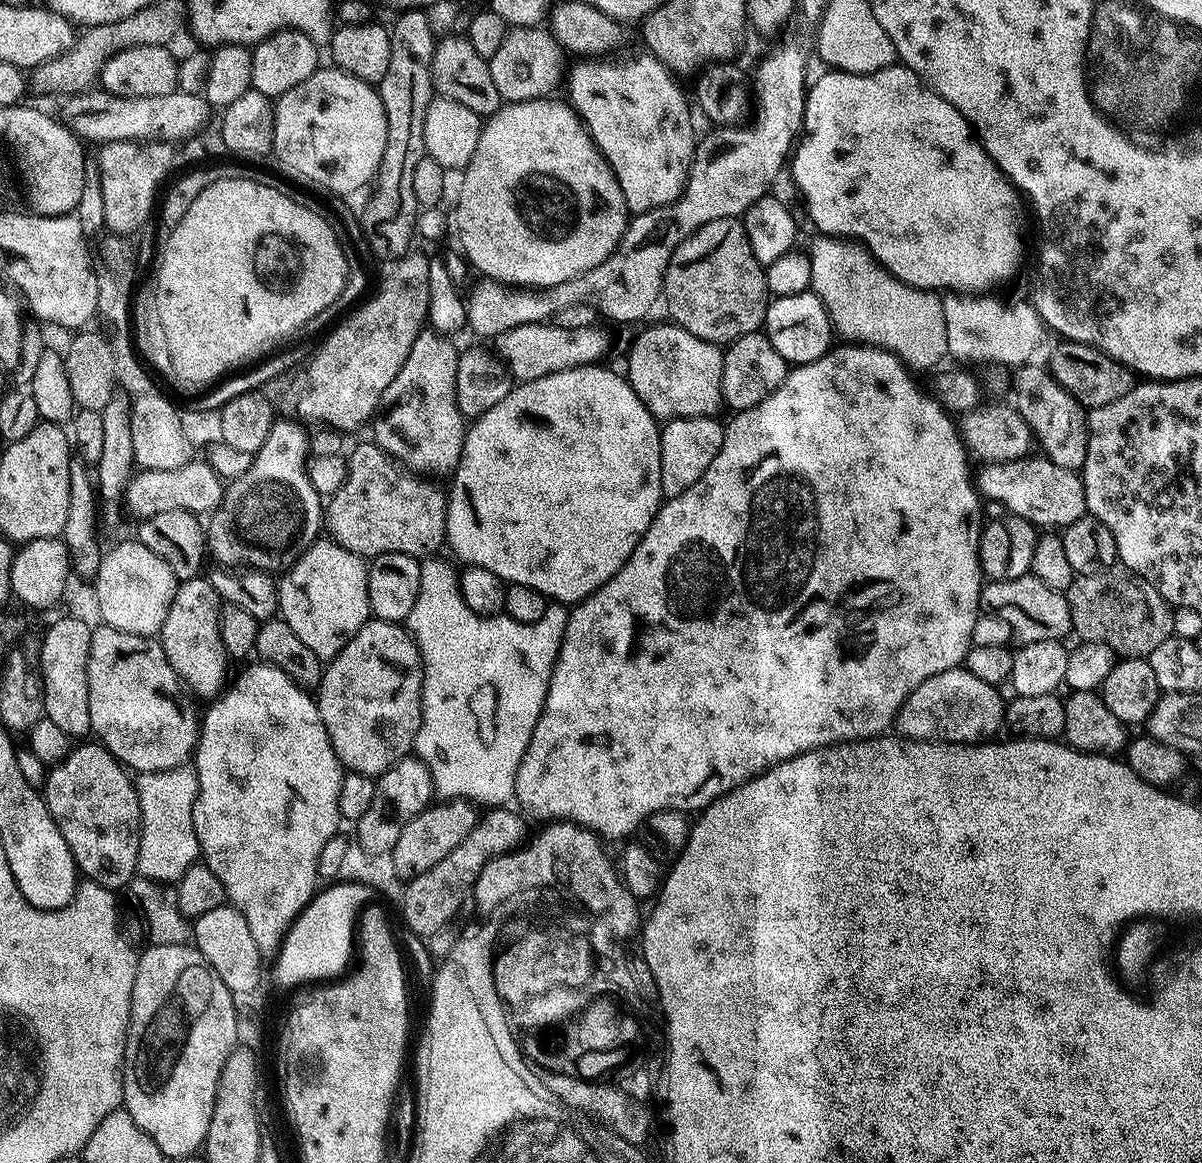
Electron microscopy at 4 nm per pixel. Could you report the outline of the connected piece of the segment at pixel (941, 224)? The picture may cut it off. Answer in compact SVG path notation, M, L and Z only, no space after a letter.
M899 62L891 68L883 68L877 72L853 74L828 70L825 73L825 76L818 77L816 81L812 80L807 89L802 129L804 141L800 140L795 145L790 156L792 176L808 203L808 216L817 228L815 231L825 236L851 238L863 244L887 272L915 288L948 288L944 290L952 294L988 294L993 291L992 284L1006 283L1008 276L1015 274L1016 267L1024 256L1024 208L1020 205L1022 196L1016 185L1005 176L1004 171L992 161L988 151L980 145L968 119L958 110L954 110L954 106L946 102L946 98L928 87L916 72L905 68Z

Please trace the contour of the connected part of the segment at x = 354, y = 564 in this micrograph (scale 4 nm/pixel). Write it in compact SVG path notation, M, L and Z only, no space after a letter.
M318 538L296 559L296 563L283 573L278 584L280 598L279 615L288 623L290 630L302 638L302 643L310 646L314 654L318 654L321 662L327 662L337 656L358 634L360 627L368 623L368 564L365 557L354 554L342 546L335 544L330 538Z

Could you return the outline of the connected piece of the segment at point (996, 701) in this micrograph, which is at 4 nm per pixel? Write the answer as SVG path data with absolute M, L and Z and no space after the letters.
M961 666L951 668L934 678L926 678L904 700L895 718L894 728L909 740L935 740L942 744L982 744L993 739L999 728L1005 727L1006 701L998 694L996 685L982 682Z

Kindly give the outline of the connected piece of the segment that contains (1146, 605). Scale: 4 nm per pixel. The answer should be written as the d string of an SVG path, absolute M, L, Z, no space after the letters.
M1123 566L1104 568L1094 574L1073 575L1072 585L1068 587L1068 605L1072 619L1072 632L1080 635L1081 641L1089 644L1105 644L1117 657L1145 657L1152 653L1161 642L1174 635L1173 605L1158 594L1158 590L1149 580L1135 576Z

